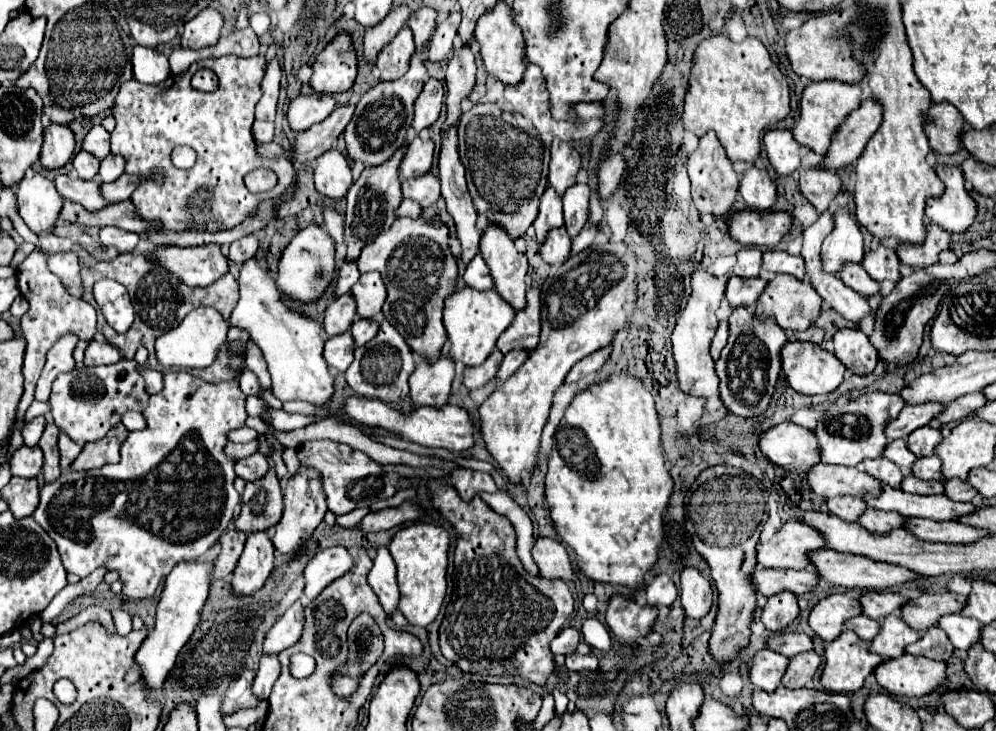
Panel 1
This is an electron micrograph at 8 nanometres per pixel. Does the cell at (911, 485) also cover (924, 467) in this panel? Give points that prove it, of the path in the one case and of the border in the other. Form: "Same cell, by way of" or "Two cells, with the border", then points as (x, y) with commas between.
Two cells, with the border (912, 475), (924, 481), (939, 481), (944, 483)

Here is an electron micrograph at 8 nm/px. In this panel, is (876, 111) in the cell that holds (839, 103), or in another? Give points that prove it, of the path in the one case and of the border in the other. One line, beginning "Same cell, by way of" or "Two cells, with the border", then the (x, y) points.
Two cells, with the border (824, 157), (826, 157), (827, 152), (830, 150), (830, 145), (834, 141), (838, 129), (855, 110), (859, 109), (863, 99)

